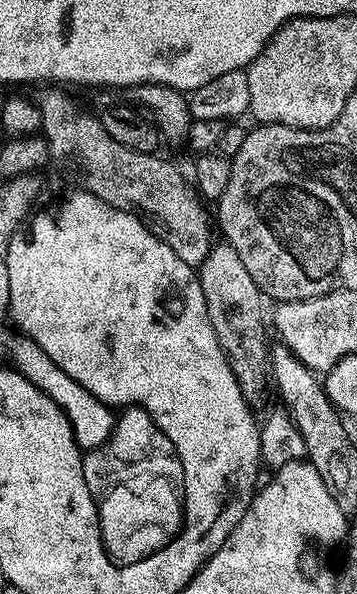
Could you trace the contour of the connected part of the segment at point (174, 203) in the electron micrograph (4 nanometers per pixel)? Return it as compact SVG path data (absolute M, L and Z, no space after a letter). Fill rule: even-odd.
M53 89L57 90L43 91L41 99L35 102L41 110L43 137L49 145L50 159L58 162L80 189L99 196L99 200L111 204L111 208L136 214L152 224L157 229L157 238L163 240L179 260L191 267L200 267L211 245L209 222L187 178L185 183L184 176L167 159L157 158L156 153L144 154L123 148L123 144L107 136L100 117L84 114L61 91L64 89Z

